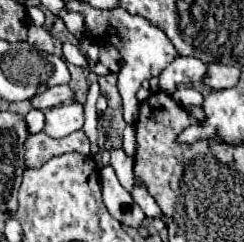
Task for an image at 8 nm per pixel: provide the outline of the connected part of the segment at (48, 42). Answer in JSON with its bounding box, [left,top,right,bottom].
[28,25,54,53]

